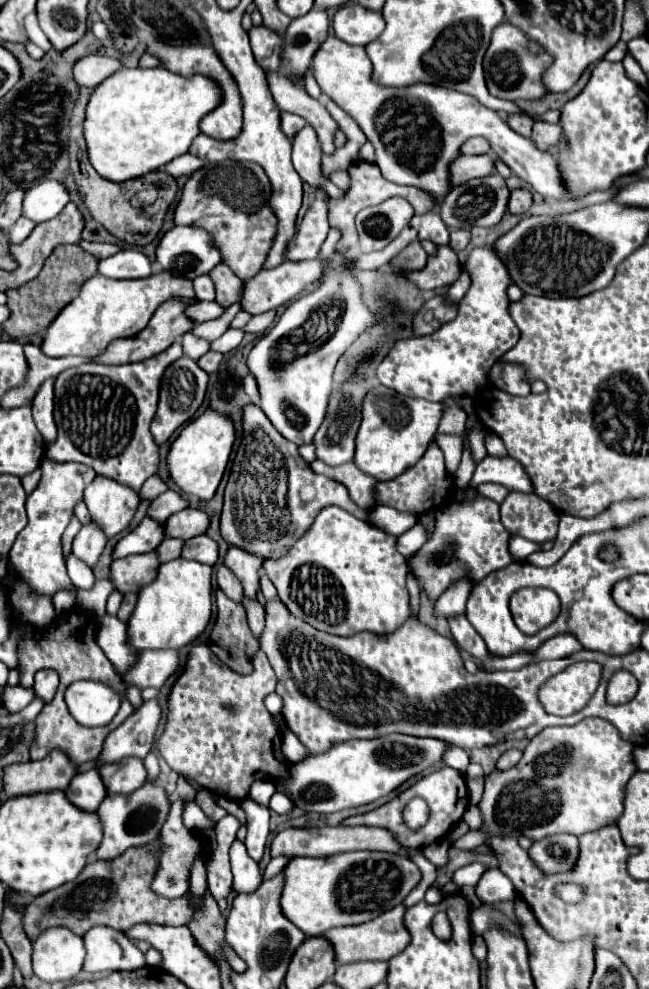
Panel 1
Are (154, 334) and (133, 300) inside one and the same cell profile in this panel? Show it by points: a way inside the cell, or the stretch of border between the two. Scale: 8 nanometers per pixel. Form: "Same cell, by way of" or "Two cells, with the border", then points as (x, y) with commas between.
Two cells, with the border (94, 359), (104, 354), (107, 347), (117, 339), (135, 338), (135, 335), (143, 332), (143, 329), (148, 327), (151, 317), (161, 303), (180, 299)

